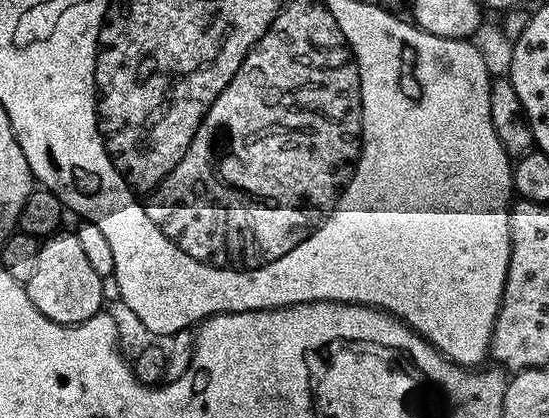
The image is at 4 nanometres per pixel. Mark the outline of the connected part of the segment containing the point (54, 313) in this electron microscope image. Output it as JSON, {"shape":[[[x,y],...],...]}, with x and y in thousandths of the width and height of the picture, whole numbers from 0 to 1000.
{"shape":[[[113,560],[86,562],[75,574],[66,644],[58,644],[58,663],[46,677],[44,694],[55,713],[55,732],[62,734],[71,754],[131,780],[135,773],[160,768],[188,742],[189,667],[175,653],[175,644],[168,644],[160,612],[148,596],[140,560]]]}

